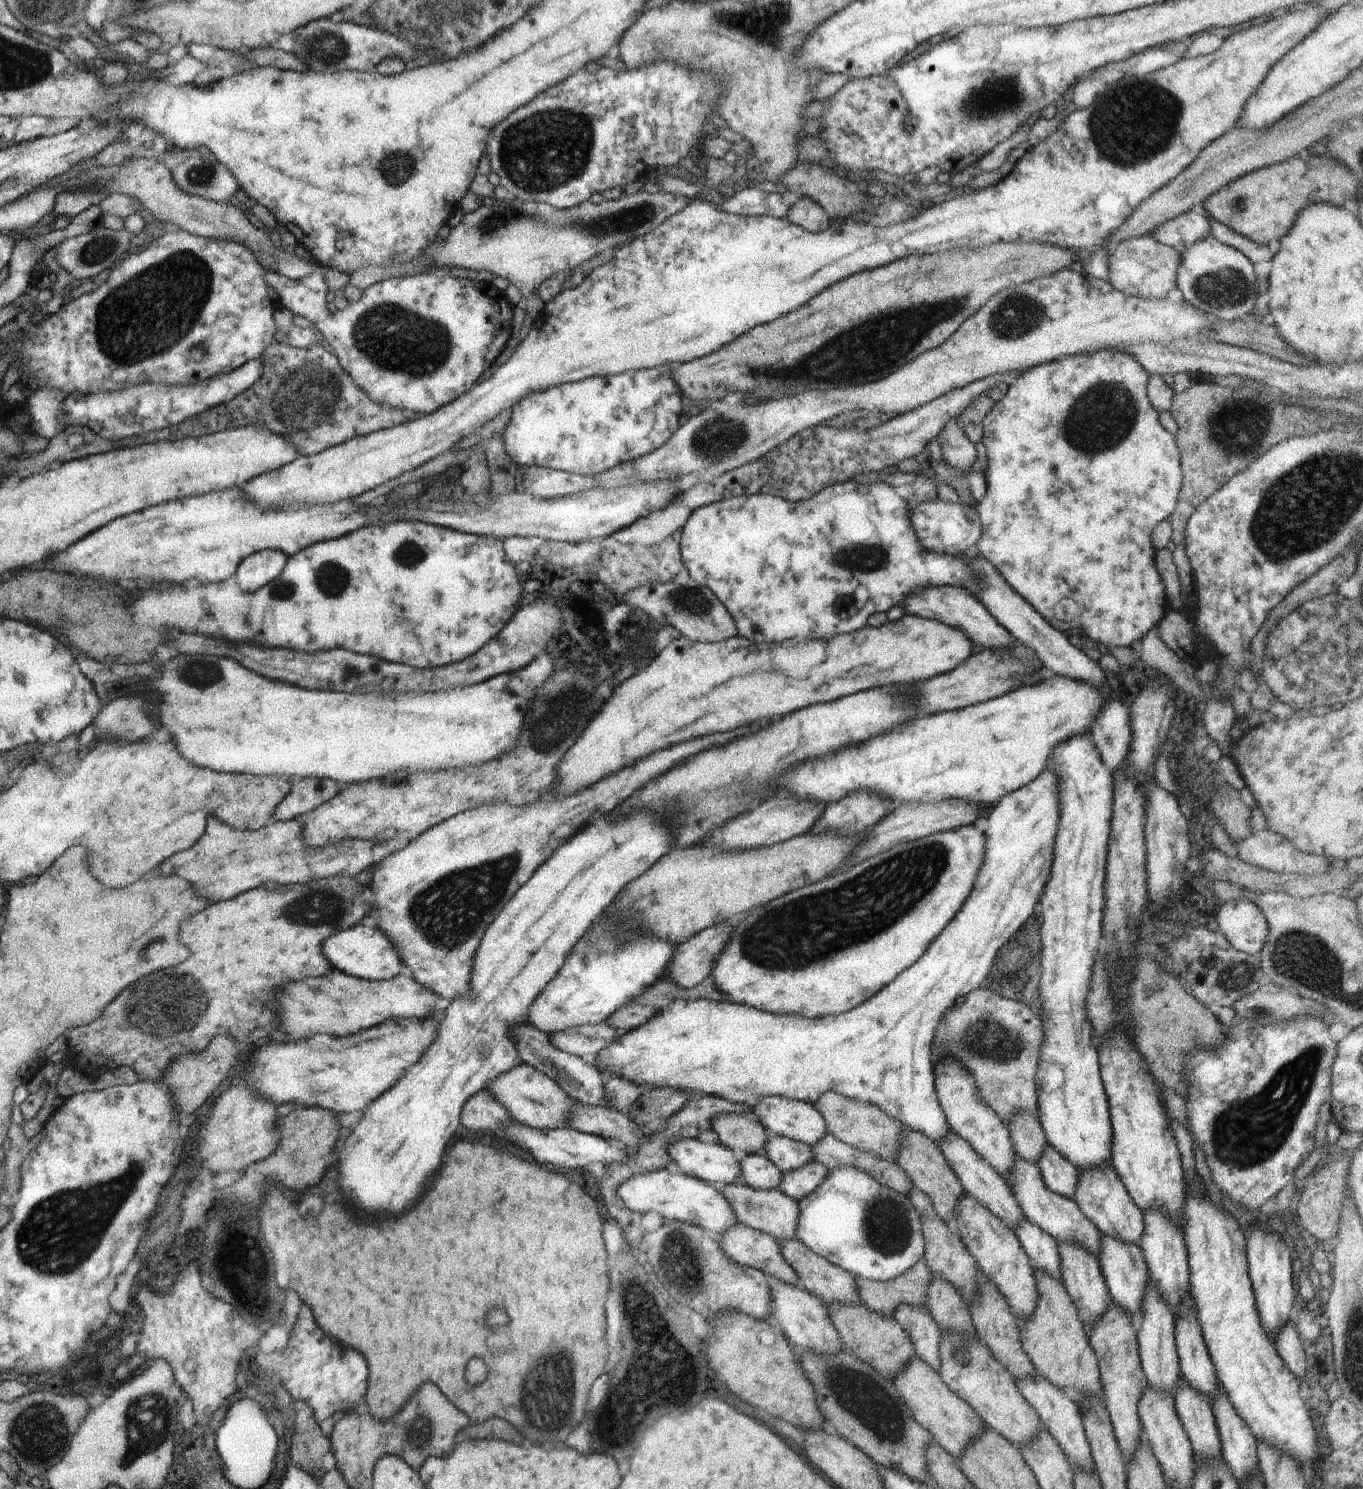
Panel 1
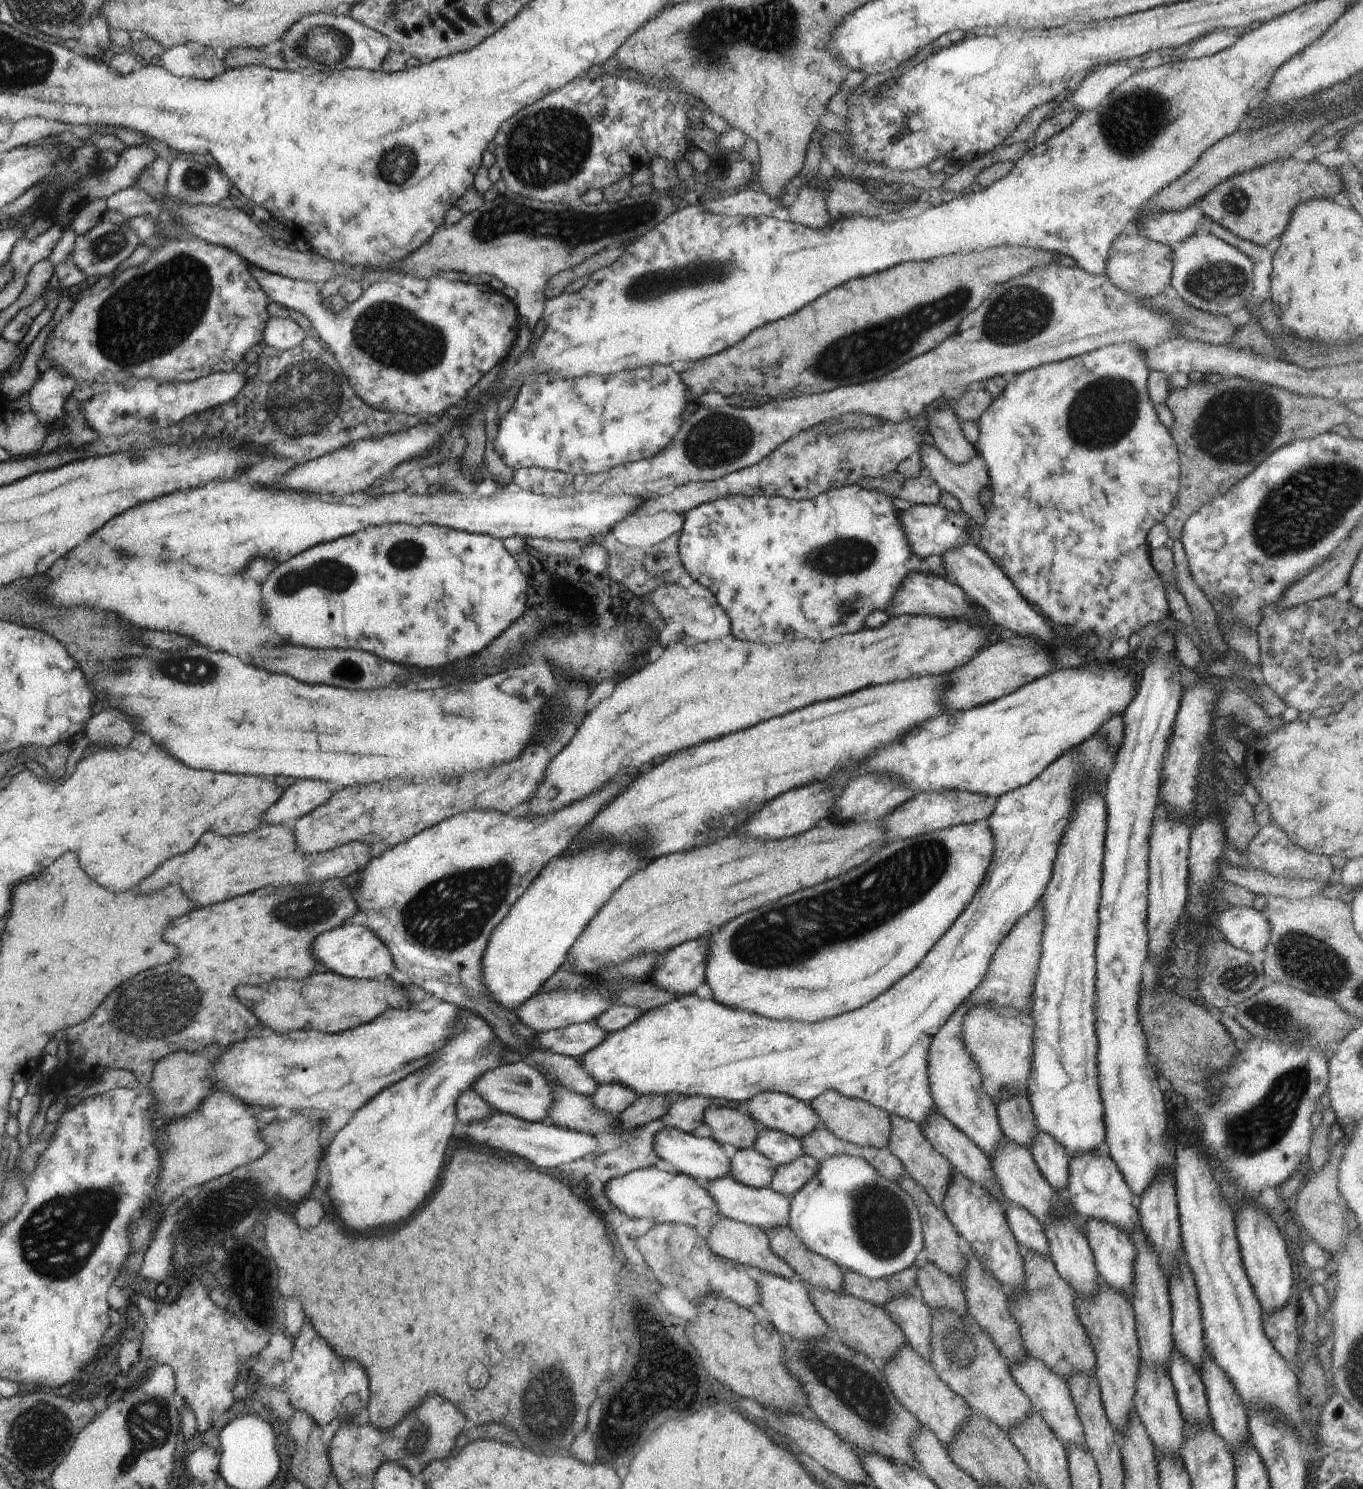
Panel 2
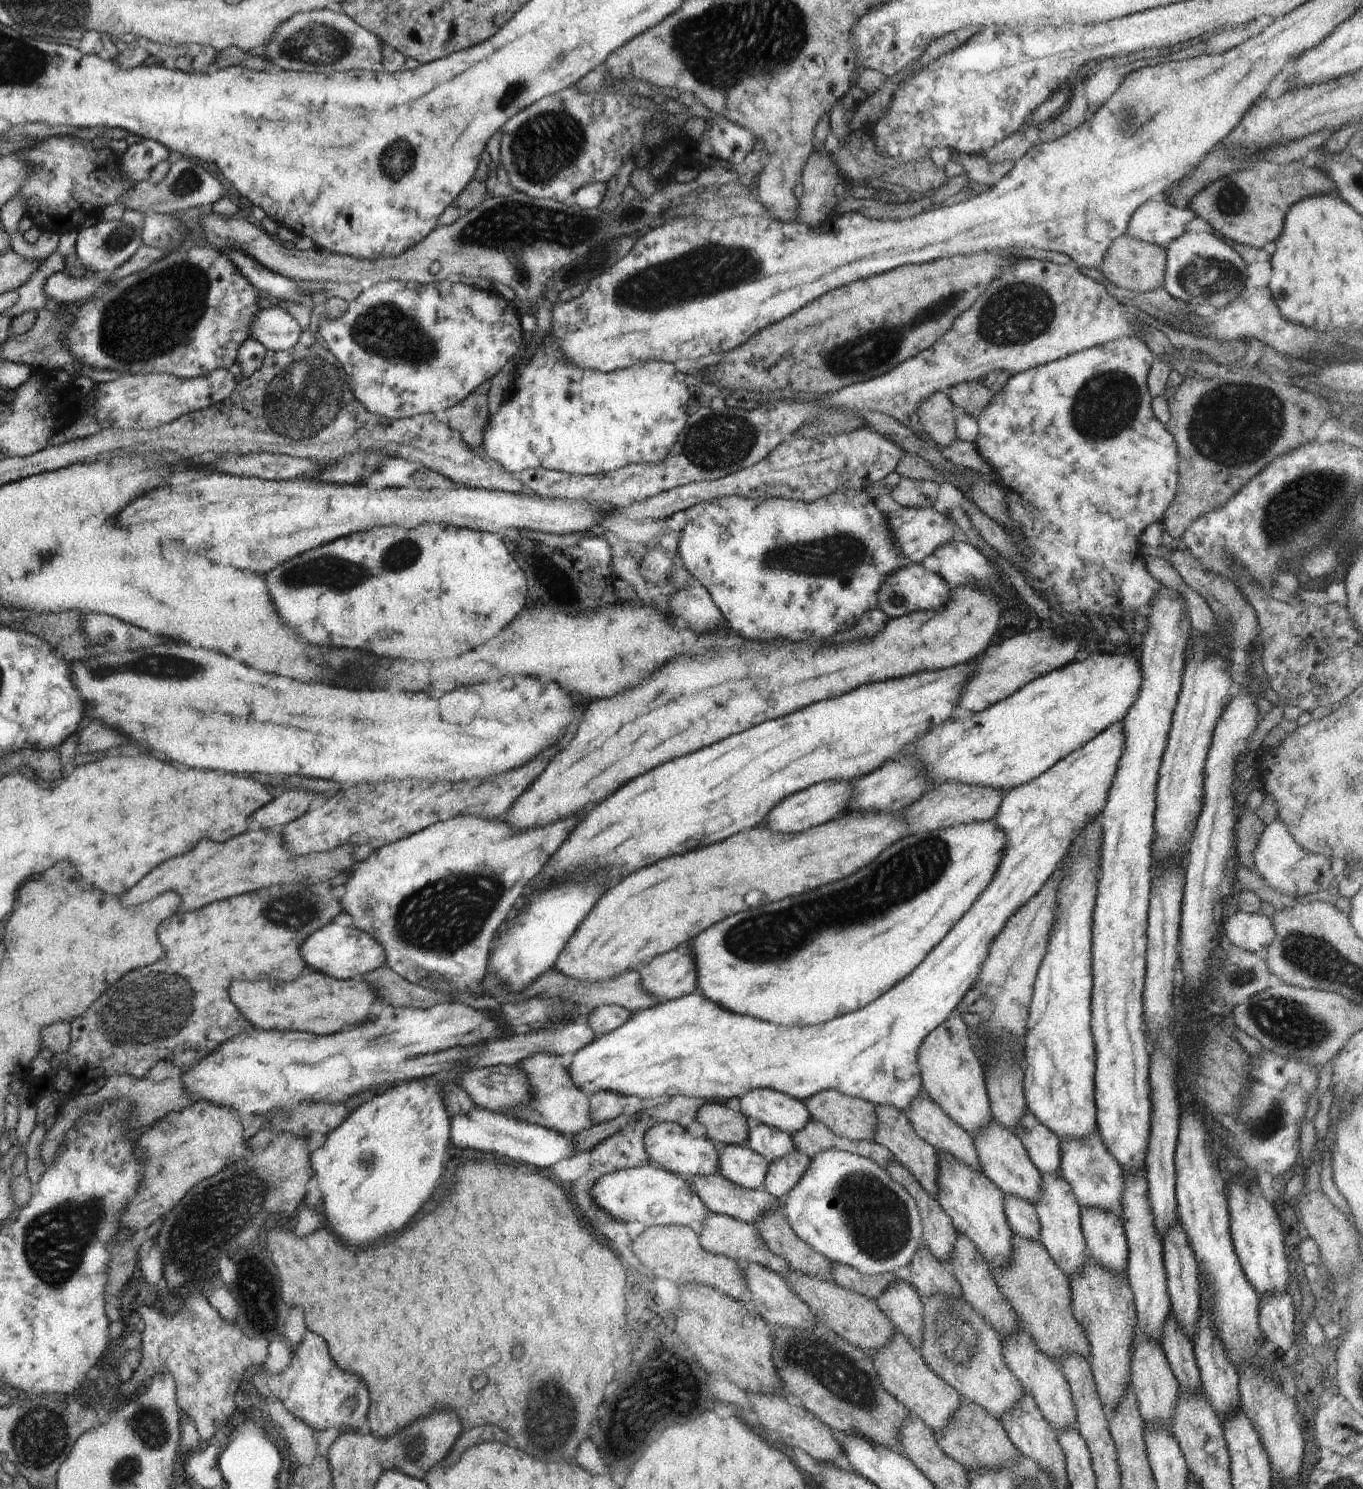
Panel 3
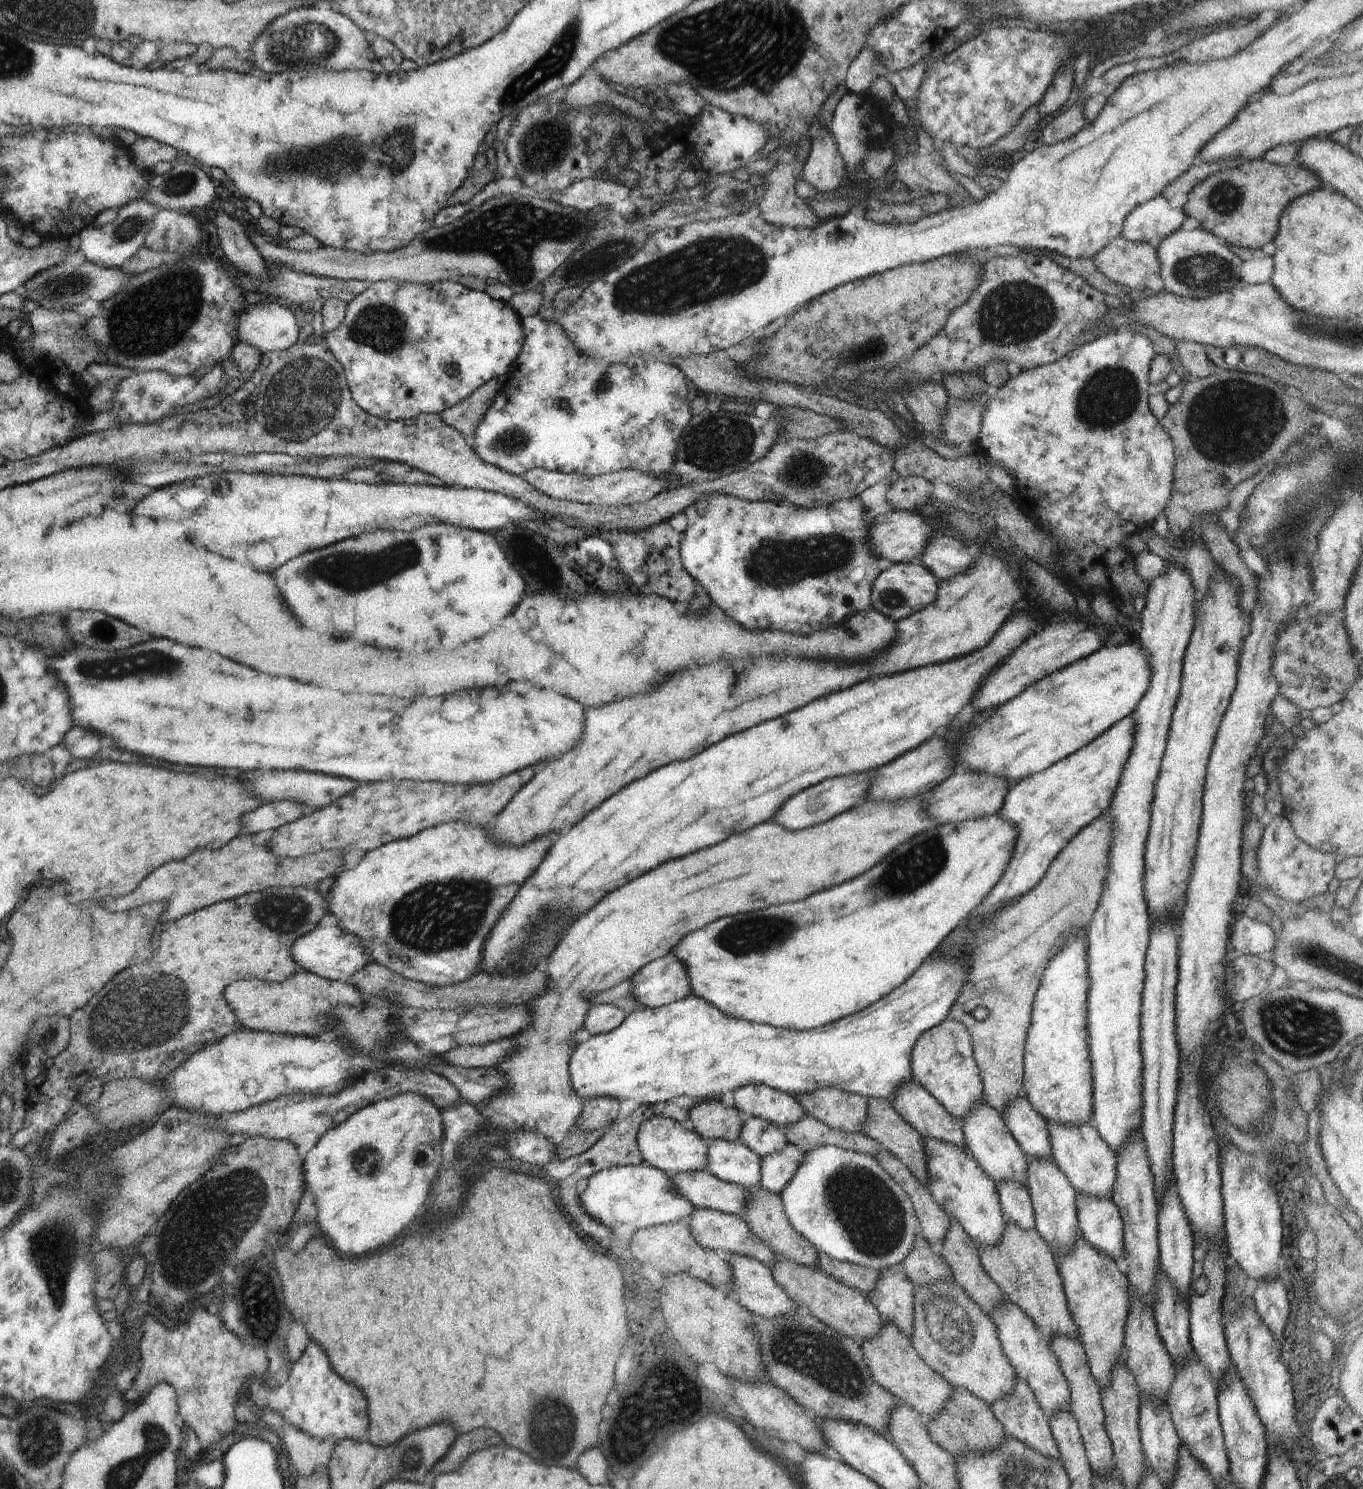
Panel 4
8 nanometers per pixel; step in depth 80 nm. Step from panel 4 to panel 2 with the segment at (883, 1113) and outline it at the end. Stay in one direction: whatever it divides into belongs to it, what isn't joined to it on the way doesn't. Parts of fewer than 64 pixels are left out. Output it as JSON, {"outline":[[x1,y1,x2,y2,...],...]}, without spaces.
{"outline":[[889,1114,889,1119,891,1129,887,1149,903,1164,904,1172,928,1193,937,1208,943,1210,943,1198,951,1179,951,1162,924,1138,917,1122,893,1114]]}

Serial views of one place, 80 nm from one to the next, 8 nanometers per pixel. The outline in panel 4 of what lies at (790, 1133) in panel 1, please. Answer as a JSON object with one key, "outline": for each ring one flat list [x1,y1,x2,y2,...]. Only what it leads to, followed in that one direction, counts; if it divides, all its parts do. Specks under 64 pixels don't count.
{"outline":[[751,1084,732,1091,735,1108,745,1117,760,1117,783,1129,800,1120,804,1107,791,1095,780,1089,761,1084]]}

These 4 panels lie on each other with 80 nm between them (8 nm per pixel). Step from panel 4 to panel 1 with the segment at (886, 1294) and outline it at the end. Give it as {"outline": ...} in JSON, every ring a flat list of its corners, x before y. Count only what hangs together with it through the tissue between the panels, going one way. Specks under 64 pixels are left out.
{"outline":[[900,1303,893,1310,891,1316,910,1337,916,1356,938,1372,941,1332,938,1323,932,1318,926,1305]]}

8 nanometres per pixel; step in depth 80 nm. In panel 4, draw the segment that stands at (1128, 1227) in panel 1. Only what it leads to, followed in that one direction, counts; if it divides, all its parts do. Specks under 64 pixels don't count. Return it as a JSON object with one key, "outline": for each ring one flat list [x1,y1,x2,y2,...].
{"outline":[[1048,1121,1047,1127,1052,1159,1077,1192,1111,1198,1117,1177,1116,1157,1111,1146,1104,1142,1098,1131,1088,1123,1067,1125,1066,1123]]}

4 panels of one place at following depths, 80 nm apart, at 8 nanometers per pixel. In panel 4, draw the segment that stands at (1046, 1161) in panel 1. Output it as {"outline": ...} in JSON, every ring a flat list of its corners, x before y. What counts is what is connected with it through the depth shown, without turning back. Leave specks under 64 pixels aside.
{"outline":[[1024,1093,1013,1098,1000,1115,1026,1155,1052,1158,1047,1122,1036,1112]]}

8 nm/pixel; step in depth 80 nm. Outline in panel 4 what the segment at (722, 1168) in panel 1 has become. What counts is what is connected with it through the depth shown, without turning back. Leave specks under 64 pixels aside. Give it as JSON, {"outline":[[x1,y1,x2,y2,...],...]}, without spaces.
{"outline":[[660,1115,647,1118,640,1123,636,1142,644,1162,667,1174,705,1170,710,1141,703,1139,696,1131,684,1129,674,1119]]}

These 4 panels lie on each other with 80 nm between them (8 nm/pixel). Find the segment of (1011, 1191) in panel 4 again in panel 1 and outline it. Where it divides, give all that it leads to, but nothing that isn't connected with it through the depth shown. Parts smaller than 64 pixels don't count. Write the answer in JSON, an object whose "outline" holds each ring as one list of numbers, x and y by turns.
{"outline":[[1024,1217,1013,1228,1024,1252,1031,1258,1034,1268,1043,1270,1052,1278,1061,1280,1060,1257,1057,1242,1036,1223]]}

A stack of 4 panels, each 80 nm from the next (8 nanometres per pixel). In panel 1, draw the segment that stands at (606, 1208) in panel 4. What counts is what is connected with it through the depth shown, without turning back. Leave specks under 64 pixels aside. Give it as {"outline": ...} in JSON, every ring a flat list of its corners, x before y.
{"outline":[[665,1169,645,1172,628,1178,617,1186,617,1198,622,1206,641,1215,654,1211,666,1221,692,1223,708,1228,716,1234,723,1233,738,1223,732,1207,715,1184,705,1183,688,1175,673,1175]]}

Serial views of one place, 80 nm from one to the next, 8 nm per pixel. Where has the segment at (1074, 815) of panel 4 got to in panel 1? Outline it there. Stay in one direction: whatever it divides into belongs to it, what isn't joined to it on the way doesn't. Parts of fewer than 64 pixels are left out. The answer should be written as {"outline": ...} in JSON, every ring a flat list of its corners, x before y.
{"outline":[[1044,769,1032,782,1026,786,1015,790,1014,792,1005,794,993,806,994,810,988,816,988,828,984,832,985,838,985,855,980,872,976,877,973,889,966,897,962,908,956,913,956,916,944,927,944,930,932,941,928,950,904,972,901,972,888,986,885,986,878,994,871,999,863,1002,860,1006,839,1015,825,1016,819,1019,809,1019,798,1015,775,1015,764,1011,756,1010,754,1007,730,1003,728,1001,711,1001,708,999,680,999,676,1002,668,1004,664,1008,644,1022,642,1026,629,1030,627,1033,619,1034,610,1044,606,1045,600,1052,597,1052,588,1060,594,1065,604,1076,616,1075,625,1078,637,1085,644,1085,652,1089,668,1087,671,1089,680,1089,681,1091,702,1092,702,1094,714,1095,726,1098,733,1103,746,1103,752,1097,761,1098,768,1095,780,1095,789,1099,796,1099,810,1104,814,1104,825,1092,834,1091,835,1093,856,1099,862,1102,873,1104,883,1110,888,1116,898,1119,904,1125,923,1132,934,1142,943,1141,946,1135,952,1130,946,1122,946,1117,940,1108,935,1090,935,1078,933,1075,933,1042,939,1028,941,1020,946,1012,954,1008,961,999,968,993,985,986,989,976,993,970,993,960,1001,950,1012,940,1012,936,1018,933,1038,912,1038,900,1041,898,1040,892,1047,883,1050,876,1051,864,1053,861,1053,852,1055,849,1055,838,1059,827,1061,804,1059,801,1057,774,1052,769]]}

